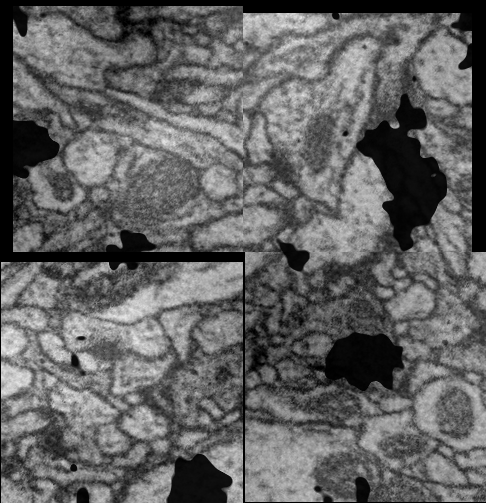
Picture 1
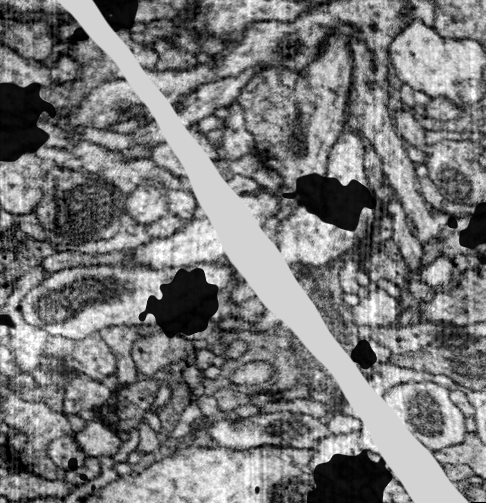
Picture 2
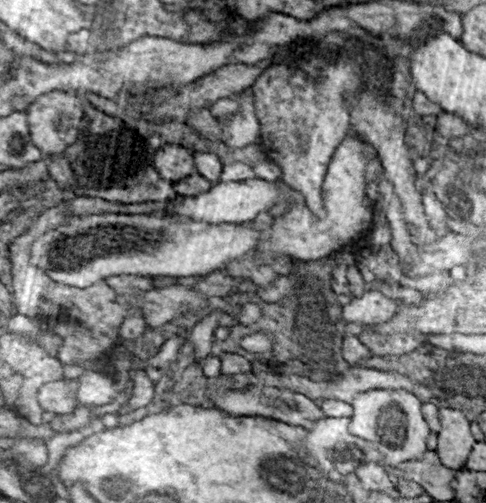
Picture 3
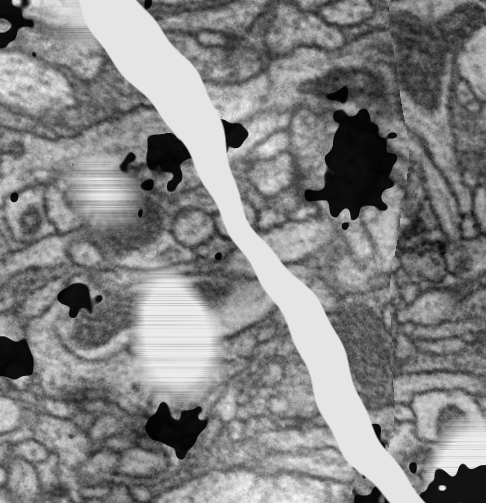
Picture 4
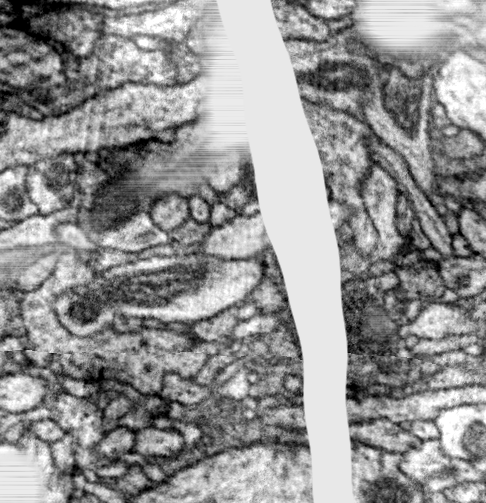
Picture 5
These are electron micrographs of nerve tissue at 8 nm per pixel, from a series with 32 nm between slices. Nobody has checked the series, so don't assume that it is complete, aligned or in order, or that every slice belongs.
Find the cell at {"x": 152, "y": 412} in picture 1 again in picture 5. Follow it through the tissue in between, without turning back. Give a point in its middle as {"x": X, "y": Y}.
{"x": 151, "y": 443}

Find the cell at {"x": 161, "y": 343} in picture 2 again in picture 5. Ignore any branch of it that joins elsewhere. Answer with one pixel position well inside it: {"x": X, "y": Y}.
{"x": 142, "y": 361}

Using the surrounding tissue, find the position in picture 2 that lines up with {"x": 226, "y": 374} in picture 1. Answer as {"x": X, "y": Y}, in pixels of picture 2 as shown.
{"x": 165, "y": 394}

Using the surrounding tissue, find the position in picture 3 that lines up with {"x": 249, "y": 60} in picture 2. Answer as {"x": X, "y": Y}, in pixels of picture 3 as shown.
{"x": 266, "y": 50}

